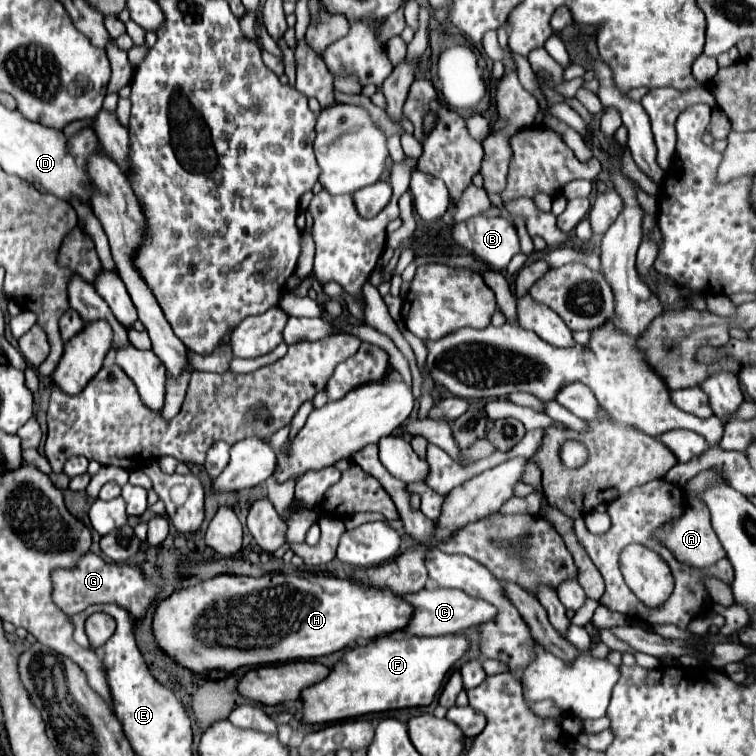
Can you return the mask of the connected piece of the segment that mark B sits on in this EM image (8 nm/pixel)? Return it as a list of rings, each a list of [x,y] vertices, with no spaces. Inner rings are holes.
[[[470,217],[452,227],[452,243],[476,255],[494,271],[504,269],[520,251],[516,229],[502,217]]]

